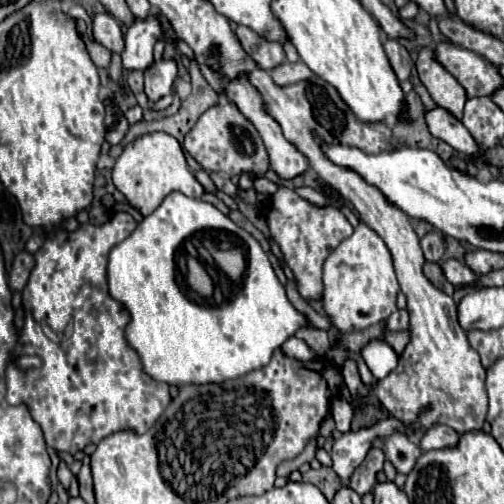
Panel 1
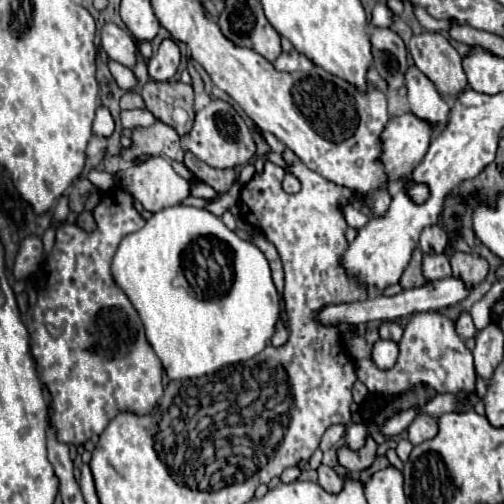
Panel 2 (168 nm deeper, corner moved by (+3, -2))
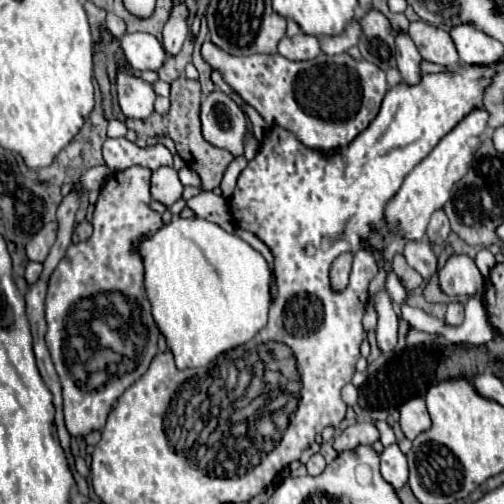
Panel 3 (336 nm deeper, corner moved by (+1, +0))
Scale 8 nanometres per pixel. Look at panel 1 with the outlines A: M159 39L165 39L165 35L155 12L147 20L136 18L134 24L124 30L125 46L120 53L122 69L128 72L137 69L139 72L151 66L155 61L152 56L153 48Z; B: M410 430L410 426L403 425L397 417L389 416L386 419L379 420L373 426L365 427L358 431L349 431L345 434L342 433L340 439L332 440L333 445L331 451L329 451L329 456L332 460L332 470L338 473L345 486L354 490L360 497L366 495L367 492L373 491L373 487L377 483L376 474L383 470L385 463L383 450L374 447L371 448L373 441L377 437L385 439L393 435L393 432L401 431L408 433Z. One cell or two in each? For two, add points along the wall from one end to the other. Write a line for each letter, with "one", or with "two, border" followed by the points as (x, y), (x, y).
A: one
B: two, border (371, 449), (354, 468), (344, 484)

